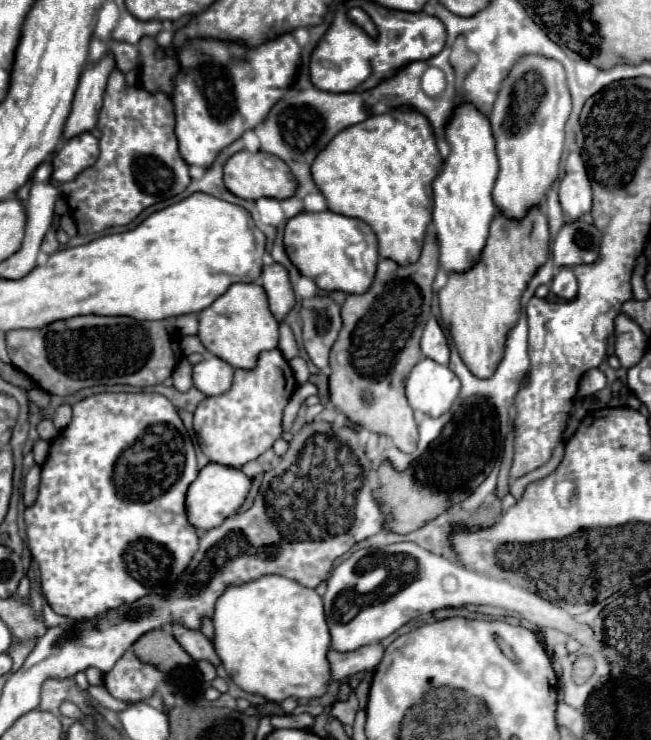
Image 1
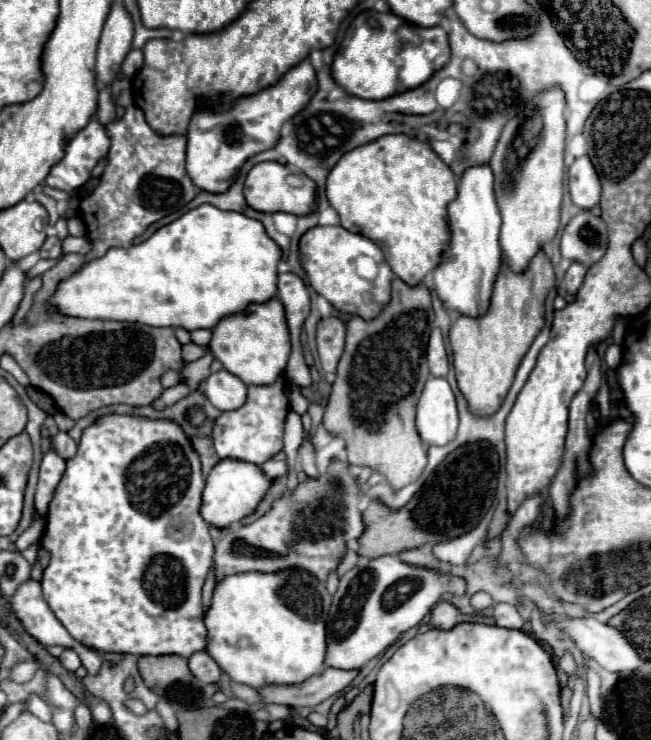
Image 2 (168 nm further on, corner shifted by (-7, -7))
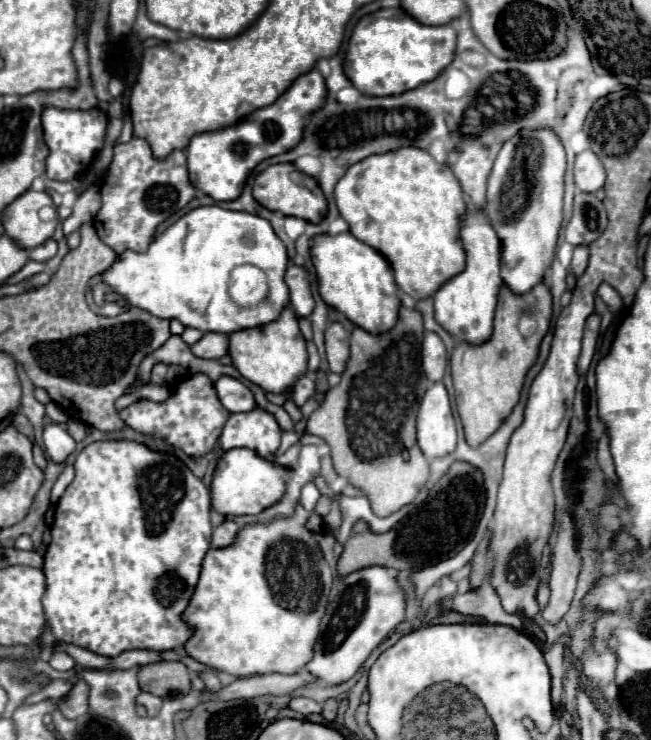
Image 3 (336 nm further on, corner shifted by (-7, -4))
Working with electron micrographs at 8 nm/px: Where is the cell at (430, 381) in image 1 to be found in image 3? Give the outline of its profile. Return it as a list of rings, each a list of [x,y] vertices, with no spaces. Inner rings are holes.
[[[434,383],[418,411],[418,447],[426,459],[446,457],[456,449],[456,425],[452,417],[450,399],[442,383]]]

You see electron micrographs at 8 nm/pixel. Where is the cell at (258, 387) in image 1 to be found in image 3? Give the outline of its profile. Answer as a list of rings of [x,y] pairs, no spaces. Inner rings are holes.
[[[262,409],[248,413],[232,413],[224,425],[220,447],[224,451],[234,447],[248,447],[262,457],[272,457],[280,447],[282,429],[276,427],[276,419]]]

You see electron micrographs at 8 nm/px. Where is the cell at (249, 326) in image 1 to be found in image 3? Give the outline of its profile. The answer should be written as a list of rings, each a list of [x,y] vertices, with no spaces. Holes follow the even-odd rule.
[[[284,309],[280,319],[254,329],[236,331],[230,335],[230,357],[234,367],[240,371],[244,379],[262,387],[266,393],[284,393],[294,389],[296,381],[308,375],[308,353],[306,339],[298,329],[298,317]]]

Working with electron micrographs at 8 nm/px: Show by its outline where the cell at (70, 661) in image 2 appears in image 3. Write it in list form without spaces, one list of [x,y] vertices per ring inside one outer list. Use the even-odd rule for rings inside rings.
[[[54,651],[52,657],[50,657],[50,665],[58,671],[70,671],[74,667],[74,659],[68,655],[68,653],[62,653],[62,651]]]

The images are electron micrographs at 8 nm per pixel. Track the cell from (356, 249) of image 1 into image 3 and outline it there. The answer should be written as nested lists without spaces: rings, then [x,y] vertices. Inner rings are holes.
[[[340,233],[340,235],[320,235],[314,239],[312,245],[312,263],[318,273],[318,291],[320,297],[326,301],[326,305],[338,309],[344,313],[356,327],[372,333],[372,335],[382,335],[388,333],[398,319],[398,309],[400,309],[400,297],[396,291],[396,281],[394,281],[394,271],[390,263],[372,247],[366,243],[360,243],[352,233]]]

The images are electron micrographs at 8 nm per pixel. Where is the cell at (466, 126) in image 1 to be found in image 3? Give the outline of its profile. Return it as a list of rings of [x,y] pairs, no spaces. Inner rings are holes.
[[[468,209],[462,217],[462,243],[466,249],[466,269],[446,281],[442,289],[434,293],[434,319],[460,343],[482,345],[492,335],[492,319],[498,301],[498,293],[502,289],[500,277],[500,239],[496,231],[484,221],[482,213]]]

